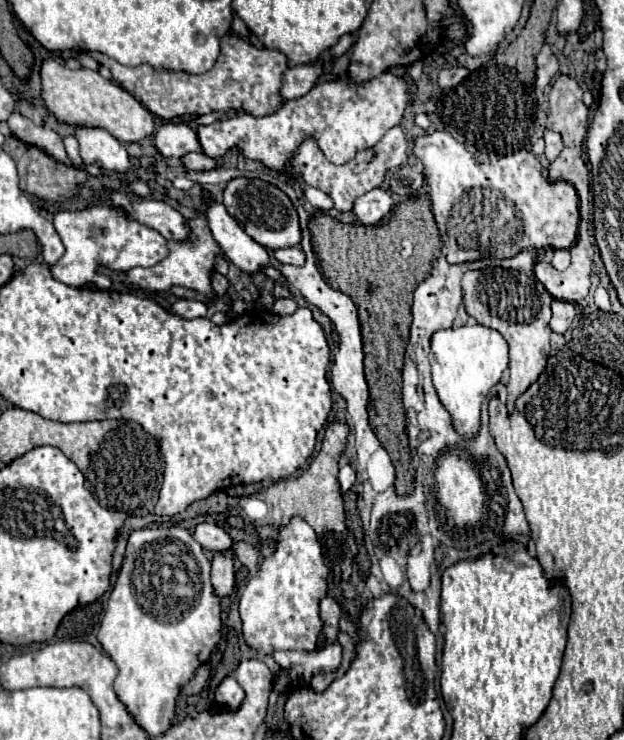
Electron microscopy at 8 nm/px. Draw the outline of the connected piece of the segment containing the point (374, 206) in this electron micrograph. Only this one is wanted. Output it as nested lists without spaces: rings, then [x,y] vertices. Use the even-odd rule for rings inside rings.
[[[372,189],[368,193],[364,193],[362,197],[358,197],[354,201],[352,213],[356,215],[356,219],[362,225],[374,225],[378,223],[388,211],[392,209],[392,197],[390,193],[382,191],[382,189]]]

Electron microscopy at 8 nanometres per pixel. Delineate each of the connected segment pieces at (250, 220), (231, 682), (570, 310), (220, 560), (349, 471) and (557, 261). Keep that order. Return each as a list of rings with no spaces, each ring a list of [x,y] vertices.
[[[246,177],[230,179],[224,187],[224,205],[226,211],[238,221],[238,225],[266,249],[274,251],[280,247],[292,247],[298,245],[298,241],[302,239],[296,209],[292,207],[290,199],[270,183]]]
[[[232,675],[224,677],[216,689],[216,703],[220,703],[222,707],[236,709],[242,703],[242,697],[244,697],[244,691]]]
[[[552,299],[550,309],[552,309],[552,321],[550,321],[552,331],[556,331],[556,333],[564,333],[564,331],[570,327],[570,323],[572,323],[572,319],[574,319],[574,315],[576,315],[574,305],[568,303],[568,301]]]
[[[216,553],[212,559],[212,589],[216,597],[228,597],[234,589],[234,565],[232,565],[232,553]]]
[[[344,465],[344,467],[340,467],[340,475],[338,475],[338,481],[340,481],[342,493],[346,493],[346,491],[352,487],[354,479],[356,479],[356,475],[354,475],[354,469],[352,469],[350,465]]]
[[[556,249],[554,255],[552,255],[552,265],[554,265],[558,271],[566,269],[566,267],[570,265],[570,253],[568,253],[566,249]]]

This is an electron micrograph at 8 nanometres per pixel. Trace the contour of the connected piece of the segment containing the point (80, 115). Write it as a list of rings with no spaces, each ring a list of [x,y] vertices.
[[[54,59],[42,61],[40,67],[42,79],[42,99],[46,109],[56,117],[58,123],[78,125],[78,127],[100,127],[114,135],[118,141],[140,141],[154,131],[152,113],[118,83],[104,79],[98,71],[78,69],[70,71],[66,65],[56,63]]]

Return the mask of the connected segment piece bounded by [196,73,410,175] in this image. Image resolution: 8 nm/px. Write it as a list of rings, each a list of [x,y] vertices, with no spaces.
[[[382,73],[372,81],[362,83],[356,83],[350,77],[342,77],[340,81],[316,83],[306,95],[286,101],[274,115],[252,117],[248,113],[236,111],[232,117],[224,117],[212,125],[198,127],[196,135],[202,153],[208,157],[216,159],[238,147],[246,159],[260,161],[276,173],[288,175],[290,159],[294,157],[300,143],[308,137],[315,139],[328,161],[334,165],[344,165],[358,151],[374,147],[390,127],[400,123],[410,101],[408,91],[410,85],[392,73]]]

